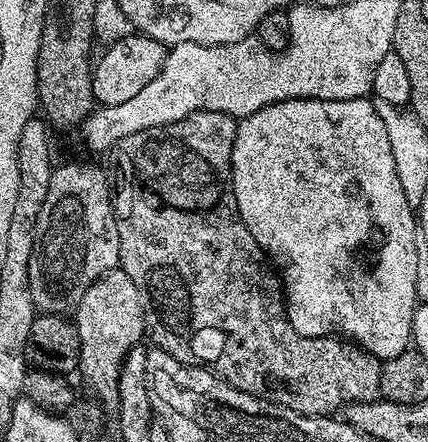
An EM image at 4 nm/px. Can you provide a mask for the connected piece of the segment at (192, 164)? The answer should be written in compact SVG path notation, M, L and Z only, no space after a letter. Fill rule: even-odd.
M197 111L175 123L144 129L140 133L132 133L132 137L124 137L124 141L120 141L117 145L117 154L122 154L118 159L119 165L122 166L118 171L119 187L116 187L116 198L113 200L114 216L120 233L118 262L120 270L128 273L128 277L132 277L132 281L138 286L138 292L142 298L142 308L146 314L149 338L154 338L153 346L155 348L167 351L181 363L187 363L189 367L205 367L225 379L226 382L231 383L236 389L247 391L249 395L261 395L263 399L271 399L273 403L279 403L288 409L299 411L301 415L330 417L341 412L348 403L372 403L380 395L380 373L383 360L368 353L357 343L347 341L342 337L329 335L315 339L304 337L300 333L296 333L296 329L292 329L292 325L288 321L282 280L276 274L270 260L260 249L256 237L252 237L252 233L248 233L248 225L244 225L244 221L236 209L236 193L232 189L230 162L238 125L239 120L228 113Z

